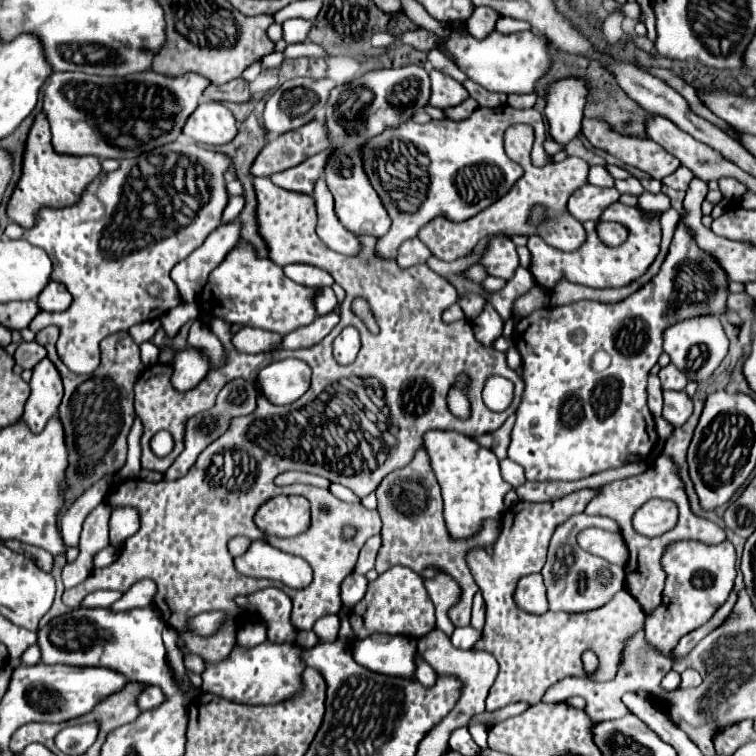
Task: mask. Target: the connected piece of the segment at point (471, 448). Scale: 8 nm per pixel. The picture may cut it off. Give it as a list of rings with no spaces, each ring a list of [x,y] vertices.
[[[438,429],[424,433],[424,449],[442,487],[444,521],[452,539],[470,539],[482,529],[486,519],[502,519],[506,511],[504,495],[512,489],[512,485],[502,479],[498,457],[490,449],[478,445],[462,433]]]

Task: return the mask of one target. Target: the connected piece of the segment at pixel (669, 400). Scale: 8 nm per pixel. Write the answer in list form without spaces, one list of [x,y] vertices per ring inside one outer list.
[[[664,393],[664,411],[662,417],[674,425],[682,427],[692,415],[692,401],[686,393]]]

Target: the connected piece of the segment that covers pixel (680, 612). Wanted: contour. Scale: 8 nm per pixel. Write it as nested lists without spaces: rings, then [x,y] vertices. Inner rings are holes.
[[[678,541],[666,547],[660,563],[666,573],[666,587],[662,591],[662,605],[654,611],[654,617],[646,617],[644,639],[664,657],[670,657],[678,641],[686,633],[704,625],[728,599],[736,577],[736,549],[730,541],[718,545]]]

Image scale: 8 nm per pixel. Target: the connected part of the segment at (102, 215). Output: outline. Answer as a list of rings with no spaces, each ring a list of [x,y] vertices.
[[[174,141],[174,143],[168,143],[168,145],[162,145],[162,147],[154,149],[150,153],[142,153],[142,155],[138,155],[134,159],[120,161],[120,169],[118,171],[112,171],[112,173],[102,173],[102,177],[98,177],[98,181],[94,181],[94,185],[90,185],[90,189],[86,189],[86,193],[82,195],[82,201],[78,205],[72,205],[70,209],[42,209],[42,213],[38,213],[38,225],[36,225],[36,229],[28,229],[24,233],[24,237],[32,245],[42,247],[48,253],[48,257],[52,259],[52,265],[54,265],[52,279],[66,285],[66,289],[72,295],[72,305],[66,311],[62,311],[62,313],[48,313],[48,311],[38,313],[38,317],[34,317],[34,321],[30,323],[30,329],[32,331],[38,331],[38,329],[44,329],[48,325],[60,327],[60,339],[56,343],[56,349],[58,349],[60,359],[64,361],[64,365],[72,373],[88,375],[88,373],[92,373],[100,365],[98,343],[104,337],[108,337],[112,333],[118,333],[118,331],[128,331],[136,323],[144,323],[144,321],[158,319],[160,315],[164,315],[172,307],[180,305],[178,289],[176,289],[174,281],[170,279],[170,271],[172,271],[172,267],[178,261],[186,259],[194,249],[198,249],[204,243],[204,239],[220,225],[220,217],[222,217],[222,211],[224,211],[226,201],[228,201],[228,193],[226,193],[226,187],[224,187],[224,171],[228,167],[230,167],[230,161],[226,161],[226,155],[222,155],[222,153],[214,153],[214,151],[202,149],[196,143],[180,143],[180,141]]]

